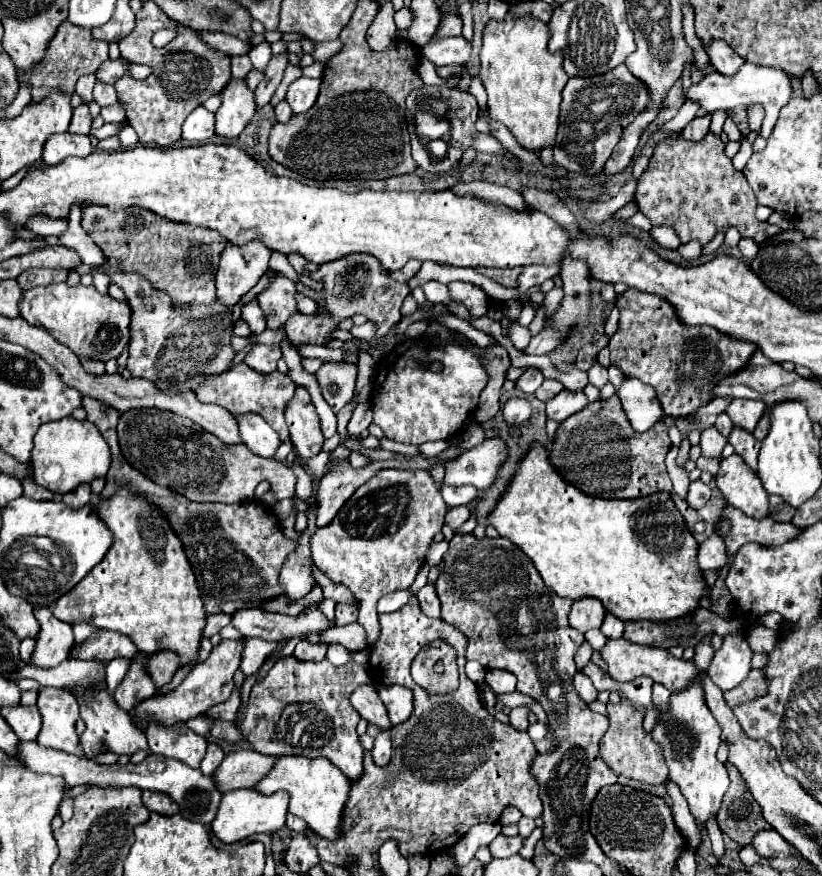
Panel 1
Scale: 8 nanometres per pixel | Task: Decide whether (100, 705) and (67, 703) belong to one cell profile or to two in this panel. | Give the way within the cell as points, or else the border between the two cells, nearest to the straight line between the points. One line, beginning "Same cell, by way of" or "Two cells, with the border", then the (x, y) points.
Two cells, with the border (68, 688), (80, 702), (80, 718)

